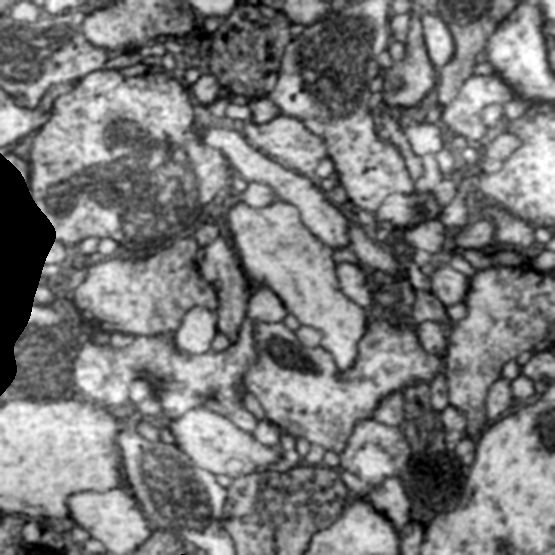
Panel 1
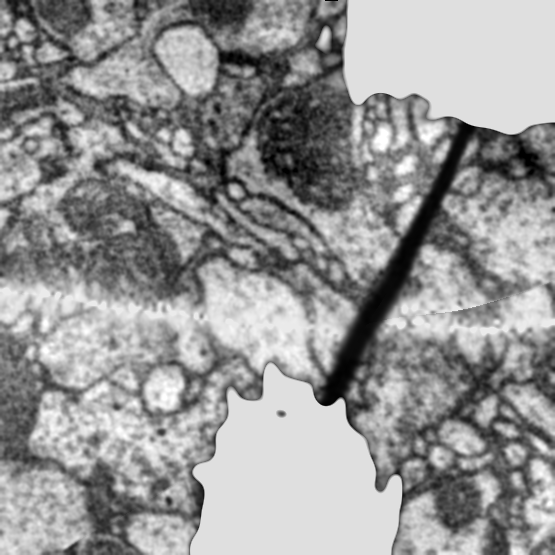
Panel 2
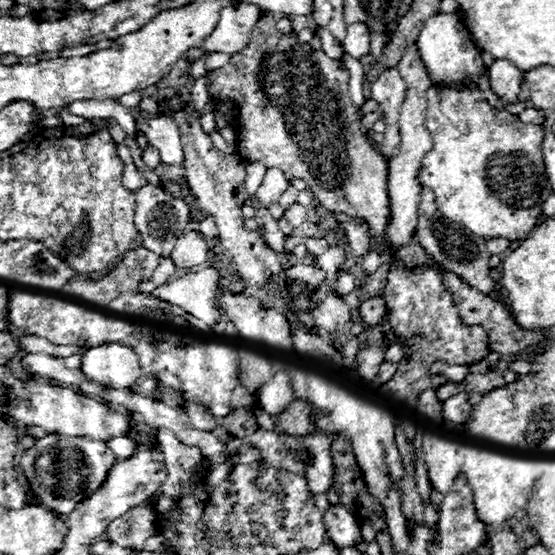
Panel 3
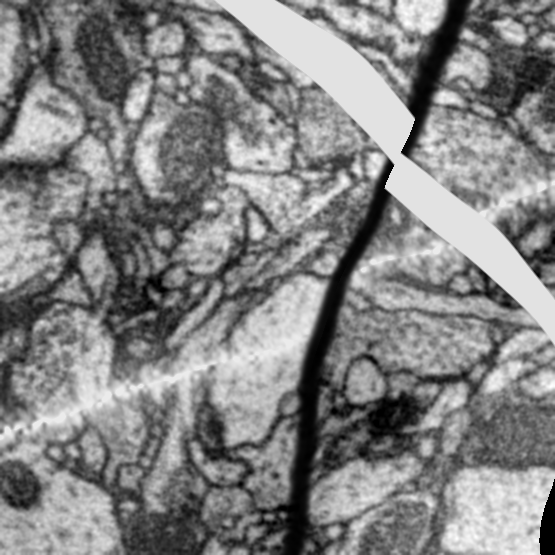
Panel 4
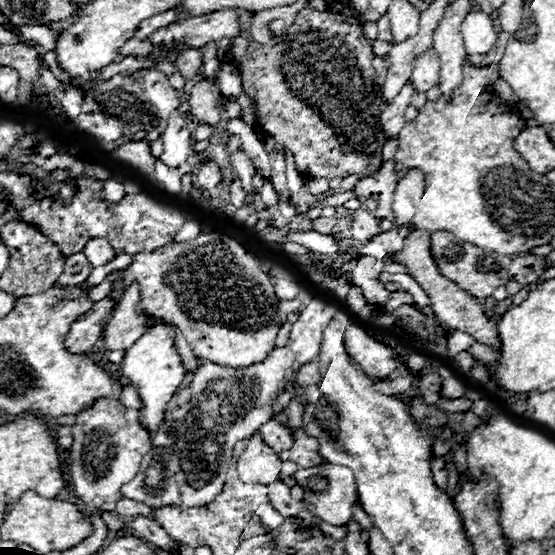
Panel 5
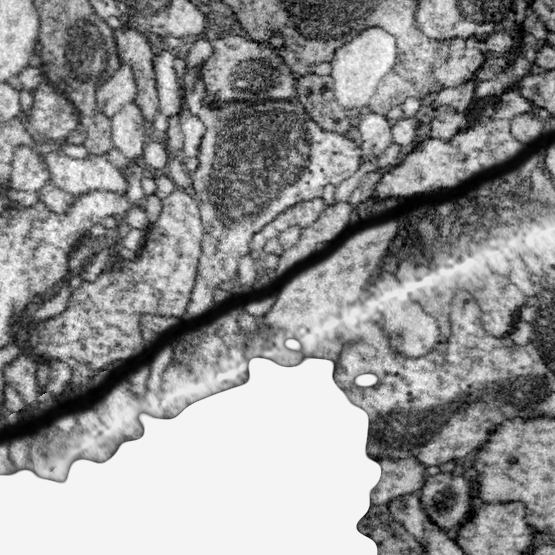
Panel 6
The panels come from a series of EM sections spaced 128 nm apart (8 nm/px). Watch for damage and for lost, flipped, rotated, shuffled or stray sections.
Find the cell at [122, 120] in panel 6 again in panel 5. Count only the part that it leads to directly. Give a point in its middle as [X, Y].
[404, 20]

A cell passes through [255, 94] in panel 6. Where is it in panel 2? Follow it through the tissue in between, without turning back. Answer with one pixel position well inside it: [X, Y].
[305, 64]

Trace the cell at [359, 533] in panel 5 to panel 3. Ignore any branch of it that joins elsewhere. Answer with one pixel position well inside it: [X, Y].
[343, 531]

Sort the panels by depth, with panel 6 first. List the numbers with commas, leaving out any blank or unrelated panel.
6, 2, 1, 4, 3, 5

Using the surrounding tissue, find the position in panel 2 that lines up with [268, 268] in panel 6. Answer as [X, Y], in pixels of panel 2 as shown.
[310, 271]

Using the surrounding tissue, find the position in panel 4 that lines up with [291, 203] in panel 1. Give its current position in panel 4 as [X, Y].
[292, 267]

